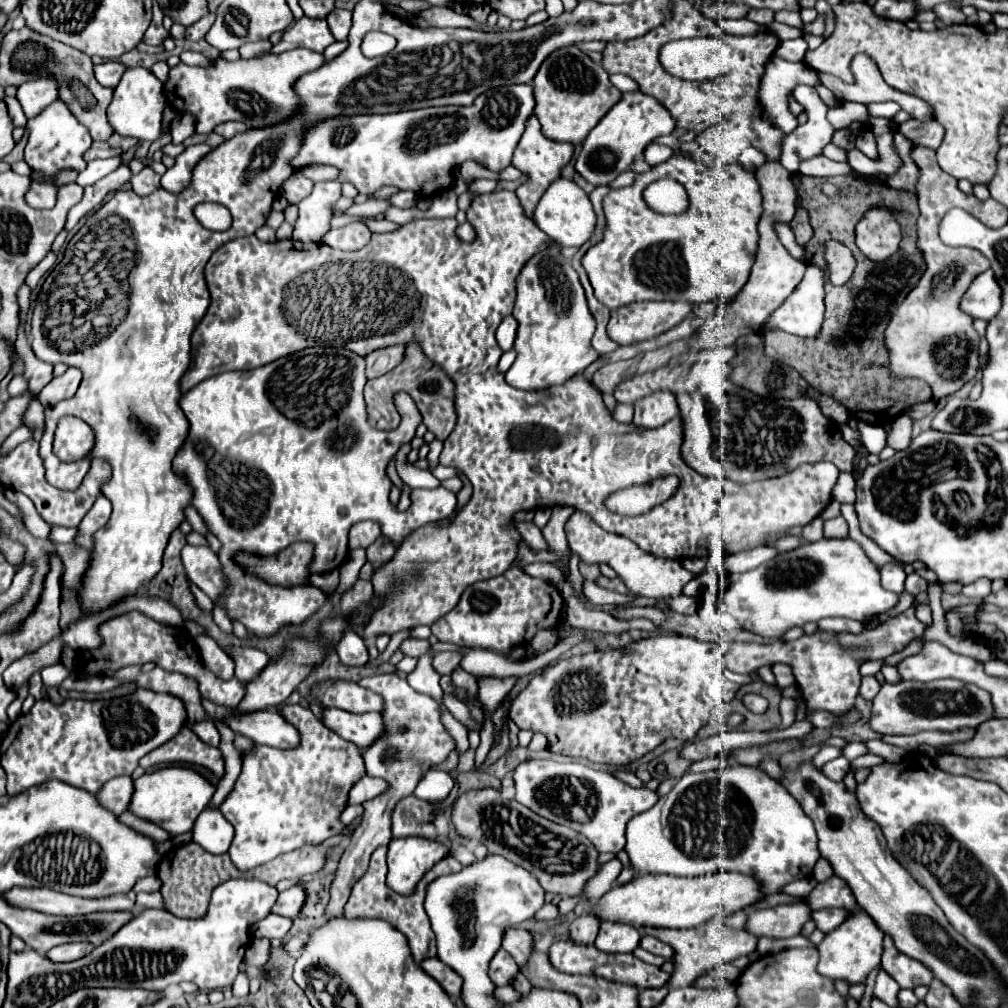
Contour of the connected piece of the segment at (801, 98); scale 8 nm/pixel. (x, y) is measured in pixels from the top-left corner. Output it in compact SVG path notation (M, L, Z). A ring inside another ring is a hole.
M798 86L792 98L796 98L796 102L802 104L808 114L808 124L801 125L801 129L790 133L781 147L780 163L784 164L791 174L795 174L800 162L822 154L824 146L832 140L834 128L826 120L828 106L820 100L814 88Z

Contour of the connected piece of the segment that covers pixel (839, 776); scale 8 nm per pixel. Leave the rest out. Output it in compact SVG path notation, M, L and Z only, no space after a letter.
M840 756L840 758L836 758L836 760L828 762L828 764L824 764L822 774L828 776L830 780L834 780L834 782L842 782L848 770L850 770L850 762L848 762L844 756Z

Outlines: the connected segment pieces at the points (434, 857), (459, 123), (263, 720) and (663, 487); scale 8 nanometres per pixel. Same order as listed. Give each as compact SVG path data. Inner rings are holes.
M392 838L388 844L388 878L386 884L410 896L416 890L420 878L442 858L450 854L450 848L426 838Z
M530 84L502 86L498 90L490 90L476 98L476 102L468 108L464 106L440 106L440 108L422 108L408 110L396 114L372 114L372 116L342 116L330 118L326 122L316 124L308 130L304 144L298 156L292 160L294 168L304 168L308 164L330 164L338 168L338 178L330 182L314 184L312 194L298 204L300 216L294 228L294 238L302 242L320 242L322 236L330 230L332 204L340 198L340 186L350 182L360 194L374 194L382 186L396 186L398 190L410 190L420 198L428 198L438 194L440 190L448 190L454 182L454 170L464 160L474 160L486 166L492 172L500 172L512 162L512 154L520 136L526 128L526 120L534 114L534 92ZM414 132L414 148L408 148L408 136Z
M260 710L252 714L234 716L230 714L226 718L226 724L238 732L254 740L254 744L266 744L280 750L292 750L300 746L300 732L296 732L296 726L288 724L278 716L276 710Z
M662 476L660 480L652 480L652 484L636 484L614 492L608 496L608 500L604 500L604 506L616 514L640 516L652 510L656 504L662 504L662 500L668 500L668 496L674 496L678 486L680 482L676 476Z

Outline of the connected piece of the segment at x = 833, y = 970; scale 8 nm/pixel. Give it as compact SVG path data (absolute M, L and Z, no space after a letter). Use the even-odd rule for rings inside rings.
M854 910L852 914L848 914L848 920L840 924L840 928L828 932L826 938L818 944L818 952L820 952L818 972L832 980L846 980L850 984L864 982L870 970L880 966L882 952L884 952L882 942L884 942L884 932L880 932L876 924L872 924L872 918L864 916L864 912L860 910Z

